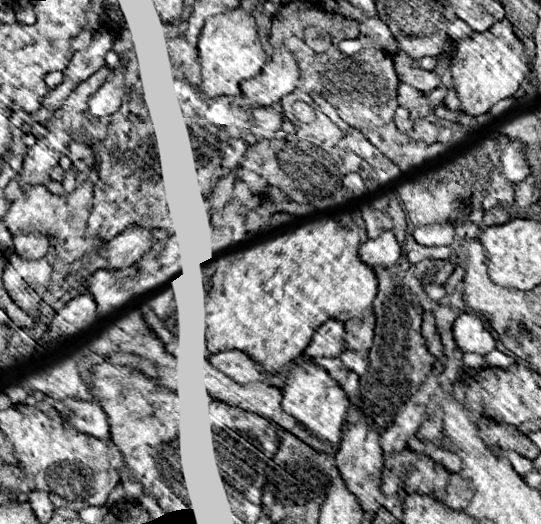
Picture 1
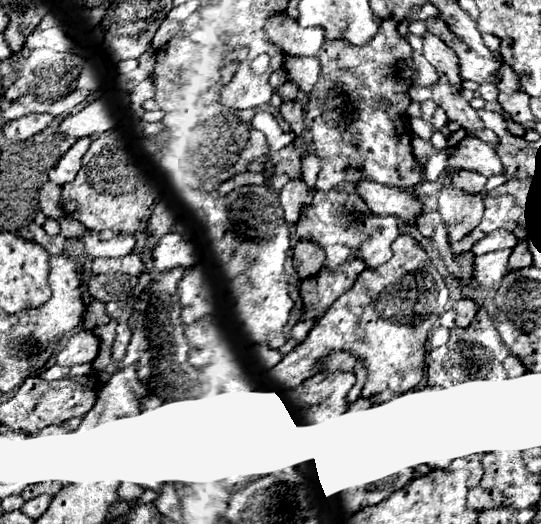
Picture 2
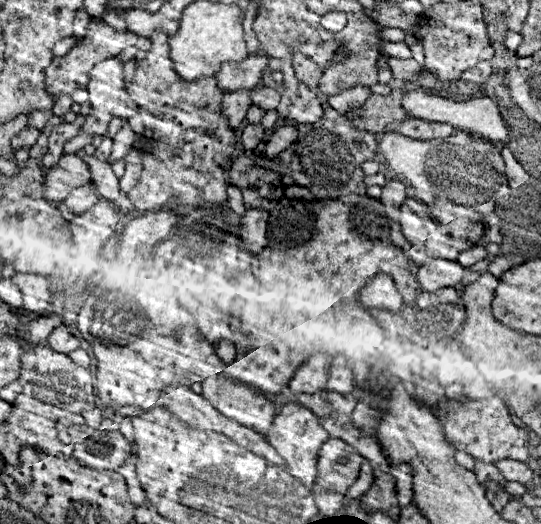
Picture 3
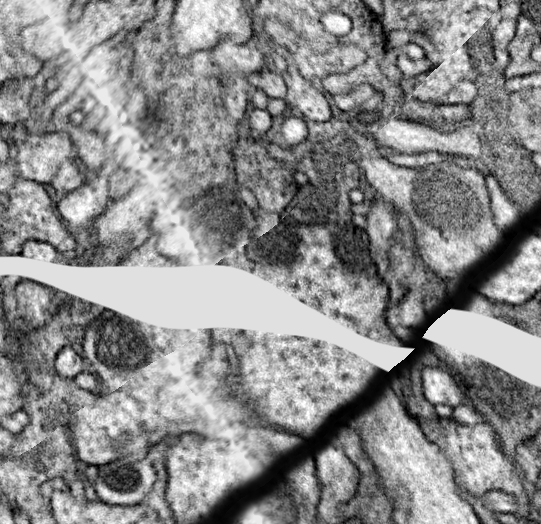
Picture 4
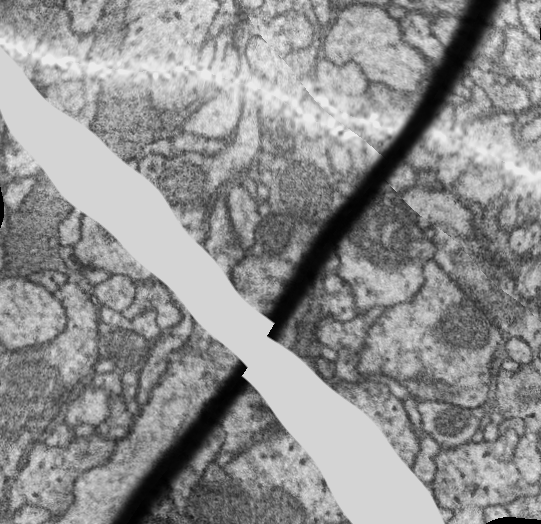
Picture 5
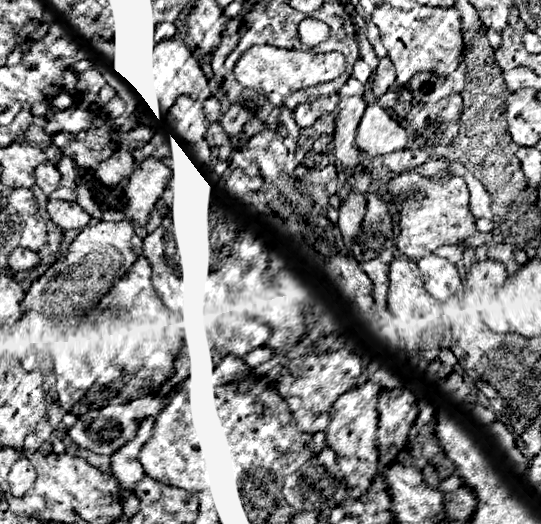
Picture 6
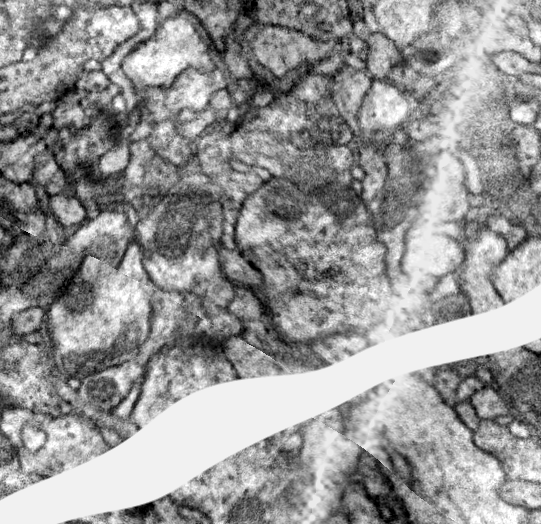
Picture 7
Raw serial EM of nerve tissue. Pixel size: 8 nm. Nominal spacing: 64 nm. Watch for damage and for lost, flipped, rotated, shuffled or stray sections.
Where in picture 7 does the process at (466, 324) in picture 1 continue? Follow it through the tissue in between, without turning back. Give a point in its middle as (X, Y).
(486, 402)

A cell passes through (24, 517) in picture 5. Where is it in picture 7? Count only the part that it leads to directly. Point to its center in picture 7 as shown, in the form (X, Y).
(531, 496)

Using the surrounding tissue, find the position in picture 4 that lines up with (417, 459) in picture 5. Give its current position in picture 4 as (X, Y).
(166, 513)

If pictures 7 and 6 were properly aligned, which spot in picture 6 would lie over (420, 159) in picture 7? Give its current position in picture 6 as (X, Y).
(395, 195)

